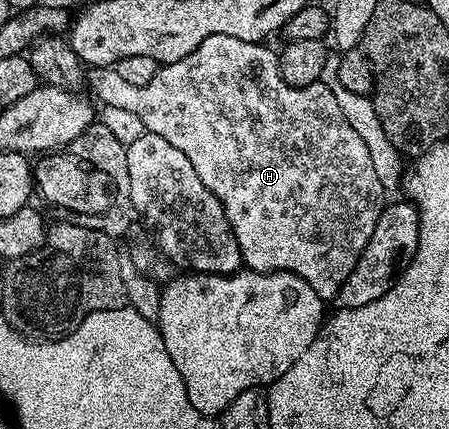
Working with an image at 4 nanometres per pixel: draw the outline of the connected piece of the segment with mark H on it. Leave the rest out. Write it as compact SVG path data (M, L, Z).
M206 36L206 40L202 40L202 44L194 48L194 52L182 56L182 60L161 65L154 80L150 80L150 84L145 86L122 80L122 76L118 76L116 69L111 66L89 69L86 82L87 85L92 85L97 103L135 112L142 119L147 133L162 136L162 140L174 144L178 152L186 155L194 172L198 172L198 180L202 180L202 184L206 184L206 188L210 188L210 192L218 196L230 220L230 228L238 240L240 257L247 269L257 270L259 274L273 274L279 270L297 274L302 276L302 280L306 280L306 284L310 284L310 288L314 288L314 292L318 292L320 298L335 299L338 288L346 284L346 276L354 272L354 264L358 264L366 244L370 244L370 236L374 236L374 224L378 224L378 216L386 205L386 192L382 188L382 180L378 180L374 173L374 163L370 160L370 152L366 149L362 136L358 136L358 132L354 132L353 126L346 121L346 116L342 116L342 108L338 108L338 100L334 100L334 92L330 87L325 86L323 81L309 86L288 86L280 75L277 51L272 51L268 44L238 40L238 36Z

